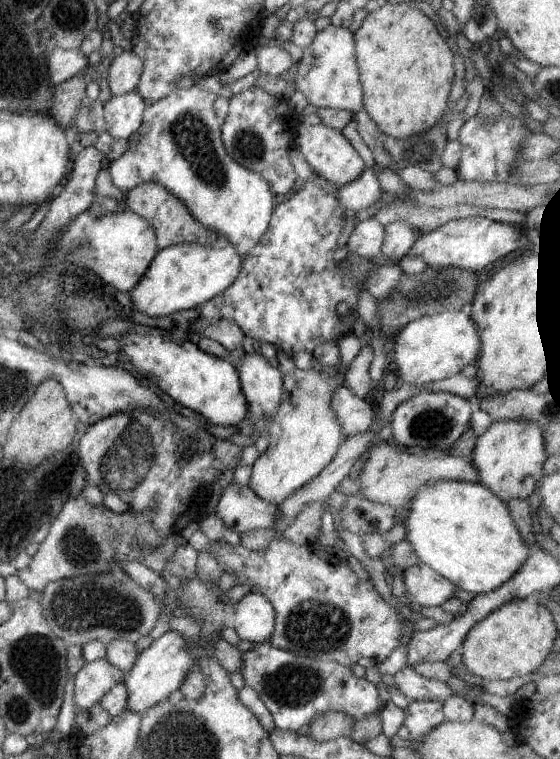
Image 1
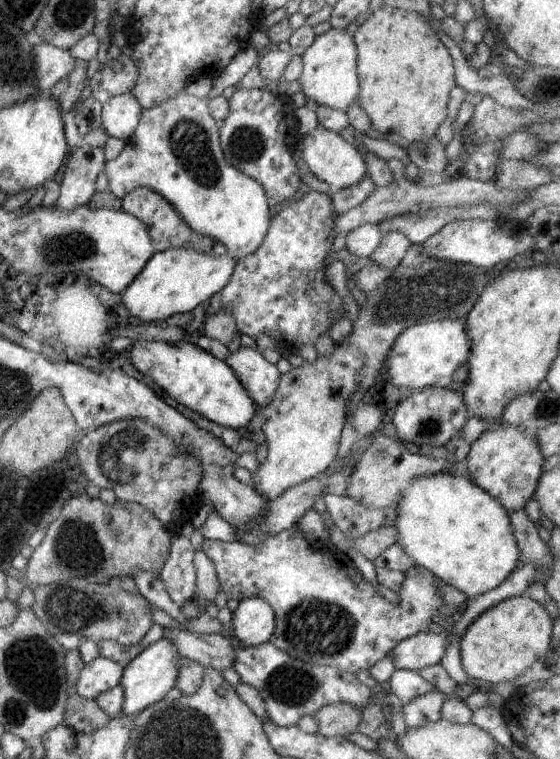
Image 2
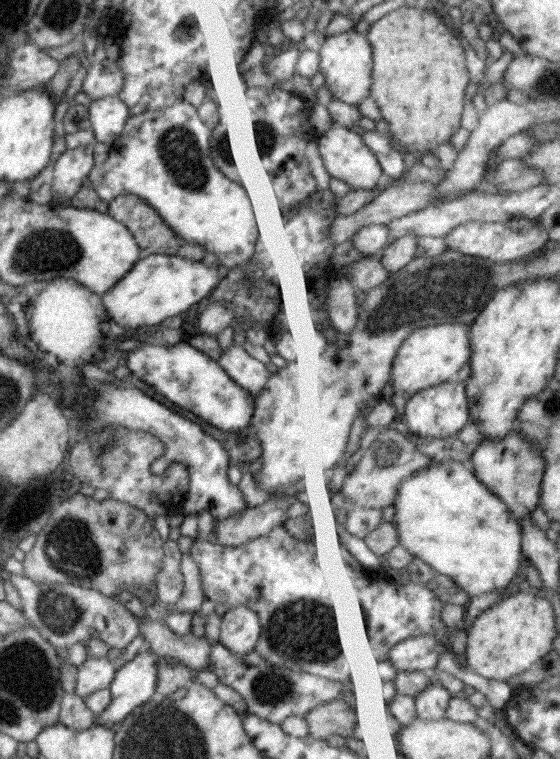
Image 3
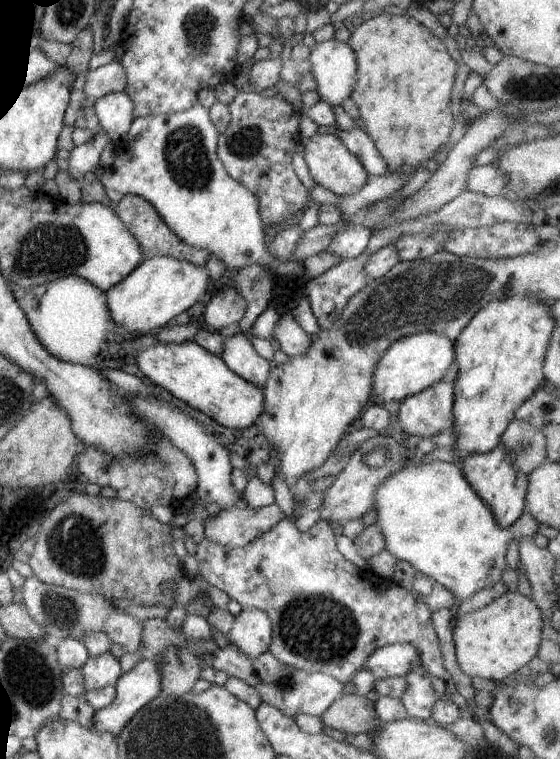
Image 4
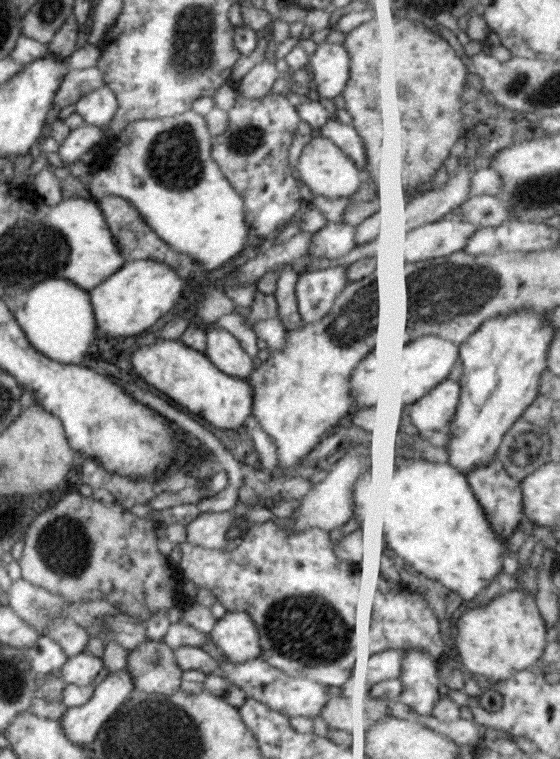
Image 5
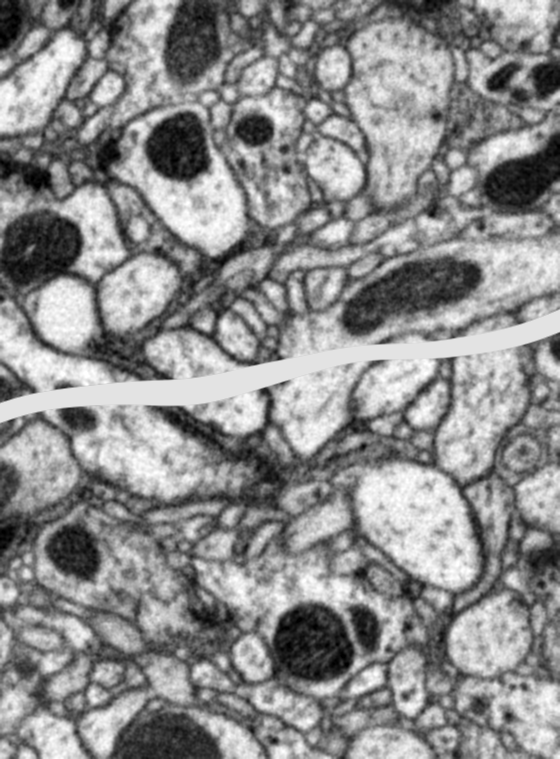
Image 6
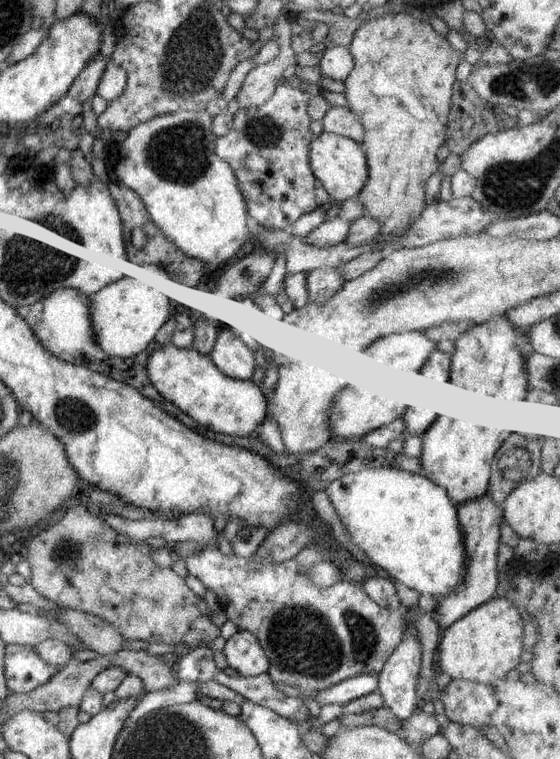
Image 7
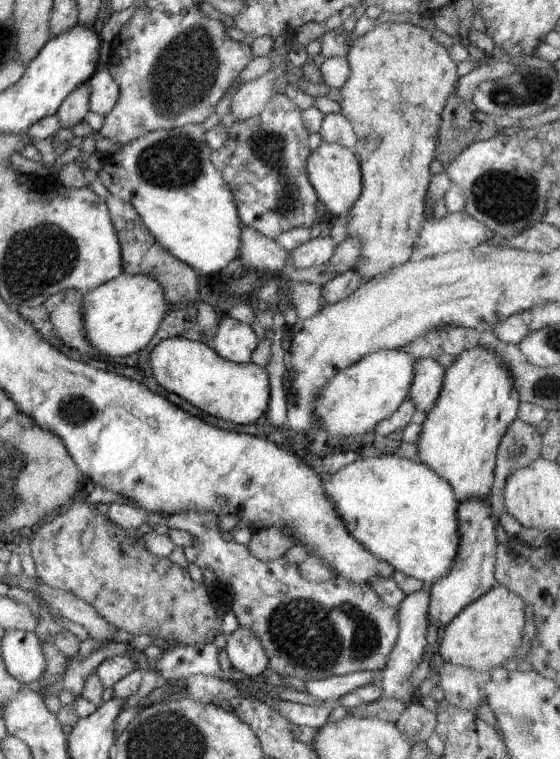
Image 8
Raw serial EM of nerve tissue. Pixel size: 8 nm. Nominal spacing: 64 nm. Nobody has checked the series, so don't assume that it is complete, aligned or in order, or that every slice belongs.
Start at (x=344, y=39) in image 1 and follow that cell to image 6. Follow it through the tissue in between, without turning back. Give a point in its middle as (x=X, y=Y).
(x=332, y=70)

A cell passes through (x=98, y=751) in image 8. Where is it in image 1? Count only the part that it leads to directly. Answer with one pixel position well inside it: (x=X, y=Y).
(x=160, y=670)

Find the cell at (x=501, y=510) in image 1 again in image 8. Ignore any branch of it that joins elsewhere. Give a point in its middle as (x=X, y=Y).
(x=399, y=509)

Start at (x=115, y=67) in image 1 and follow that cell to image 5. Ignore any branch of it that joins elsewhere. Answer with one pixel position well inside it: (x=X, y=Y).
(x=78, y=83)

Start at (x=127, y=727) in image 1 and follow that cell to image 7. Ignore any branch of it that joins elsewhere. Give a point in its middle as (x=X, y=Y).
(x=26, y=732)

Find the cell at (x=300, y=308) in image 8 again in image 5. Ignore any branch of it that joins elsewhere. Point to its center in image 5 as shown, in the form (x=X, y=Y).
(x=316, y=292)

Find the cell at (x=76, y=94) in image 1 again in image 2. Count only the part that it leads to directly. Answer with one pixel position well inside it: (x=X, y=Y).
(x=69, y=89)

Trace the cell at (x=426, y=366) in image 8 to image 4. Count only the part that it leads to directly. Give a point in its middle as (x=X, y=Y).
(x=428, y=413)

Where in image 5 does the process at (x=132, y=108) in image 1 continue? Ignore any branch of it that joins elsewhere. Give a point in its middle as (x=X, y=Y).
(x=98, y=109)

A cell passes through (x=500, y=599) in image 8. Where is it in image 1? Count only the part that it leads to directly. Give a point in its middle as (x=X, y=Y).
(x=515, y=641)

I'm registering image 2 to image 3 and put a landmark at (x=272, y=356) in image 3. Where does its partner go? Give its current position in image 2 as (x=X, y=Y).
(x=279, y=354)

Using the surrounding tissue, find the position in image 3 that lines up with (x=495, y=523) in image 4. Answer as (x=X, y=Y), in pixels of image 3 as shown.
(x=503, y=521)

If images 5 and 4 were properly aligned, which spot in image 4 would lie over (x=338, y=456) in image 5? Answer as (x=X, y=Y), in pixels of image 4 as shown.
(x=350, y=456)

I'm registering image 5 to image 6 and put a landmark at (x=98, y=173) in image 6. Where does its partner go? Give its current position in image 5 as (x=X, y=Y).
(x=85, y=184)

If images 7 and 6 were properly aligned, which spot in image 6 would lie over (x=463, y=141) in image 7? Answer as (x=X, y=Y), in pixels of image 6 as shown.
(x=459, y=143)

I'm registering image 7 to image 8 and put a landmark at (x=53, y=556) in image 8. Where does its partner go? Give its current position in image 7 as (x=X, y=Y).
(x=49, y=567)

